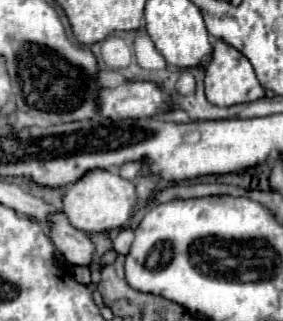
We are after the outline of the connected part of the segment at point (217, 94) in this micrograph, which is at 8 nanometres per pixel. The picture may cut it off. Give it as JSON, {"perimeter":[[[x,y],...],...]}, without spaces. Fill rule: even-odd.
{"perimeter":[[[216,40],[212,48],[210,62],[206,64],[204,86],[206,86],[206,98],[214,106],[234,106],[234,104],[244,104],[244,102],[254,102],[264,98],[264,88],[260,86],[250,60],[236,48],[228,46],[224,40]]]}

